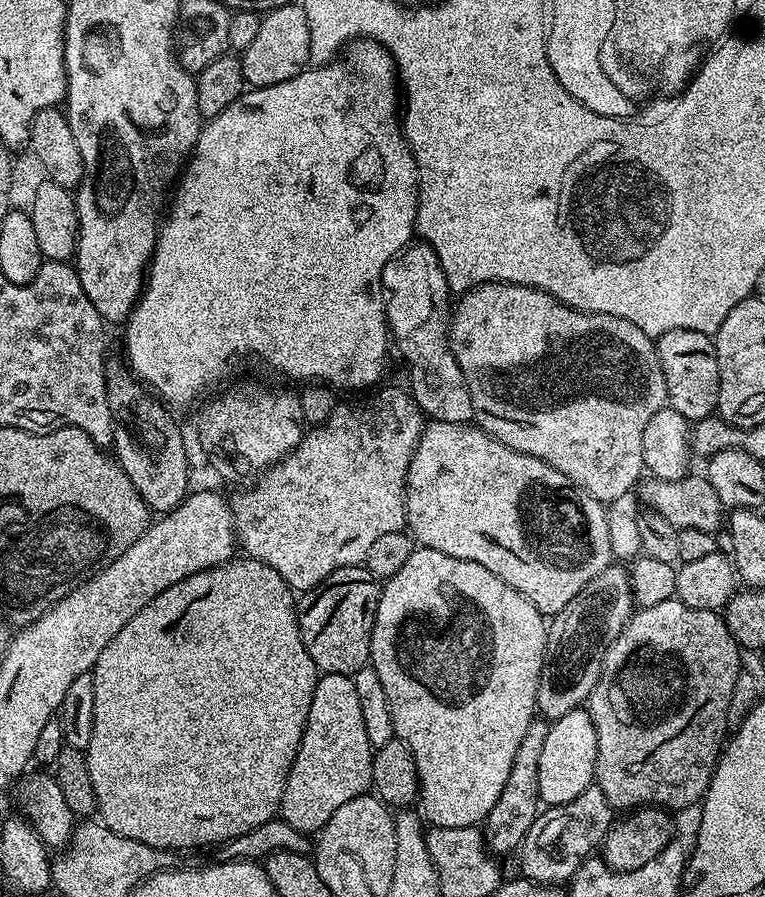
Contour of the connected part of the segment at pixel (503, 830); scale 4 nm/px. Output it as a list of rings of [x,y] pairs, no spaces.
[[[533,718],[526,730],[526,738],[522,738],[522,746],[518,746],[518,754],[514,754],[510,778],[506,778],[506,786],[502,786],[498,802],[494,802],[494,810],[490,810],[482,825],[484,846],[489,853],[515,853],[542,811],[542,801],[538,794],[538,757],[542,754],[542,745],[546,742],[547,733],[548,724],[543,719]]]

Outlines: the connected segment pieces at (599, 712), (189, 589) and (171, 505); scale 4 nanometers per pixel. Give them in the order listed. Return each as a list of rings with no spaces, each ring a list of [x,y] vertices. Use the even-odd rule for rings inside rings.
[[[675,598],[666,600],[649,608],[641,607],[633,611],[632,617],[622,626],[622,630],[608,644],[604,652],[604,661],[600,667],[600,677],[592,693],[588,695],[586,707],[594,722],[594,734],[598,734],[598,758],[596,759],[595,787],[606,794],[606,802],[610,802],[613,810],[635,810],[645,806],[655,806],[665,810],[679,810],[699,805],[708,790],[708,784],[716,773],[716,764],[720,761],[721,751],[730,732],[728,711],[730,698],[734,690],[734,682],[738,682],[738,674],[742,667],[742,649],[730,634],[723,615],[719,611],[711,612],[694,606],[686,606]]]
[[[233,558],[225,564],[190,574],[190,578],[182,578],[182,582],[174,582],[174,586],[162,590],[158,598],[142,606],[142,610],[138,610],[138,614],[134,614],[134,618],[130,618],[130,622],[126,622],[126,626],[122,626],[122,630],[106,642],[106,650],[98,654],[98,662],[91,670],[94,734],[90,734],[90,746],[86,750],[99,823],[122,838],[142,842],[151,848],[177,850],[204,848],[207,844],[227,845],[242,834],[250,834],[250,830],[262,826],[262,822],[270,822],[279,813],[286,778],[290,778],[290,766],[294,766],[294,758],[306,730],[306,718],[310,714],[310,702],[318,679],[316,663],[302,642],[297,607],[298,600],[293,589],[289,588],[278,570],[251,558]]]
[[[109,359],[104,365],[104,376],[112,415],[118,418],[119,427],[121,424],[132,435],[115,433],[114,459],[153,513],[172,512],[190,491],[186,446],[182,446],[185,433],[176,425],[173,413],[132,375],[127,363]]]

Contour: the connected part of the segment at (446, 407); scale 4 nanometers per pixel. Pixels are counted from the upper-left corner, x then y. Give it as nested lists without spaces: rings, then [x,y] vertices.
[[[413,242],[400,255],[386,262],[380,279],[384,283],[384,312],[388,315],[388,330],[394,341],[394,348],[408,359],[408,384],[410,395],[416,399],[420,409],[429,421],[466,424],[473,419],[470,390],[462,378],[462,370],[454,358],[448,339],[450,323],[450,293],[448,283],[442,274],[438,254],[428,244]]]

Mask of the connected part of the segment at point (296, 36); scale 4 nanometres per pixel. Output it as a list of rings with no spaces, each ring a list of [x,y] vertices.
[[[303,3],[284,4],[273,12],[265,11],[254,42],[250,42],[250,46],[239,53],[244,83],[252,88],[265,88],[278,82],[286,82],[309,67],[309,54],[310,26],[306,23]]]

